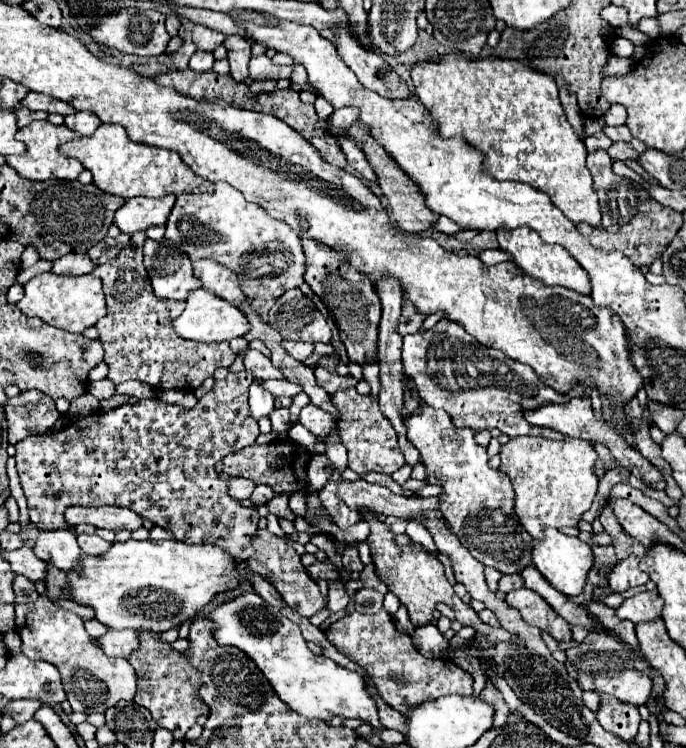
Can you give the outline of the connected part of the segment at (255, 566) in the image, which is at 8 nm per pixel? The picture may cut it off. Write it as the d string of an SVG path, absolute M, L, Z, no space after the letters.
M258 529L256 537L252 539L252 545L254 545L256 553L246 561L248 569L260 573L268 583L272 583L276 587L276 591L282 595L282 599L286 601L288 607L292 607L294 611L298 611L304 617L312 617L320 609L326 607L324 595L320 593L314 579L308 577L304 565L300 563L300 555L284 539L272 535L268 529Z

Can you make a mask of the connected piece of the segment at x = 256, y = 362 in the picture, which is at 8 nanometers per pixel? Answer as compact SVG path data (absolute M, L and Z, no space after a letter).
M250 349L244 357L244 365L246 365L246 371L250 371L256 379L282 379L282 371L276 369L272 365L272 361L268 357L264 357L260 351L254 351Z

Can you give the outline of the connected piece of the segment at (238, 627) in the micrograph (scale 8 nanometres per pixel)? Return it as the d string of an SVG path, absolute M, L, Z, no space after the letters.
M244 593L242 597L224 603L212 613L212 621L216 623L216 641L220 645L242 649L270 681L276 695L302 717L320 721L330 721L332 717L360 719L376 731L384 729L364 677L324 655L314 655L306 647L298 625L284 617L276 607L268 605L260 595Z

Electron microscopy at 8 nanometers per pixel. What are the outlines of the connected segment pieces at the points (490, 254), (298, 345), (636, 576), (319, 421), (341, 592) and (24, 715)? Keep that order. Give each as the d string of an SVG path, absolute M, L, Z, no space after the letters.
M494 249L494 251L482 251L480 253L480 261L484 265L496 265L496 263L502 263L502 261L510 261L512 257L508 257L508 253L504 253L502 249Z
M284 341L284 349L296 359L304 361L314 353L314 343L304 343L304 341Z
M628 557L626 561L618 561L614 571L608 575L608 585L614 593L624 593L630 587L644 585L648 581L648 575L640 569L638 557Z
M308 403L302 413L300 413L300 423L312 431L316 437L324 439L328 437L328 433L336 427L336 419L330 415L330 413L324 413L320 407Z
M340 579L332 581L330 583L330 589L328 589L328 609L330 613L336 613L340 609L346 609L350 597L346 595L346 589L344 589L344 583Z
M20 699L20 701L10 701L10 703L2 709L2 713L10 715L16 723L24 723L24 721L32 719L34 713L36 713L36 709L40 709L40 707L42 707L42 701Z

